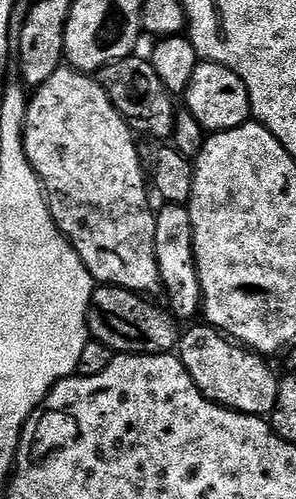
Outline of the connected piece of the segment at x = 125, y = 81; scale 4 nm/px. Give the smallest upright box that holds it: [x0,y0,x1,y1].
[99,54,179,142]

